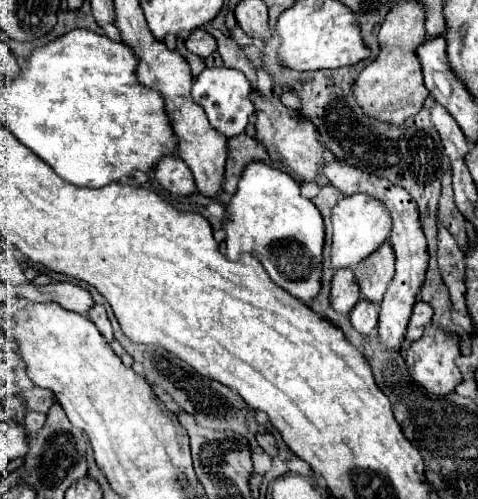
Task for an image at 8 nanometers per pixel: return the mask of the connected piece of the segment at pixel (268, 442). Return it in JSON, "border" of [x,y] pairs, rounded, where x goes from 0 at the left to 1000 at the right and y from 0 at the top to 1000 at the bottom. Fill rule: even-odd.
{"border":[[[567,870],[538,874],[538,886],[546,890],[546,898],[550,898],[550,902],[554,902],[563,914],[579,914],[584,898],[579,898],[579,882],[575,882],[575,874],[567,874]]]}

